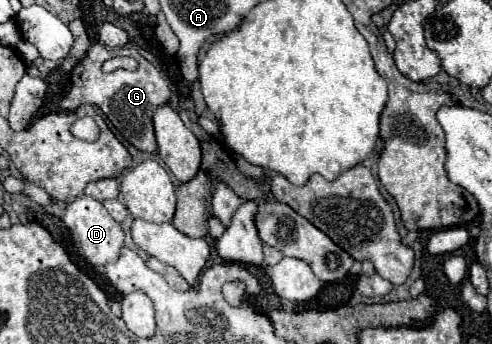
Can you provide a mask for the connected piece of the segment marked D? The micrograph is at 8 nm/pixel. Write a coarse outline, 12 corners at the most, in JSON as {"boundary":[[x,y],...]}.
{"boundary":[[90,196],[66,206],[62,222],[92,266],[118,258],[124,232]]}

